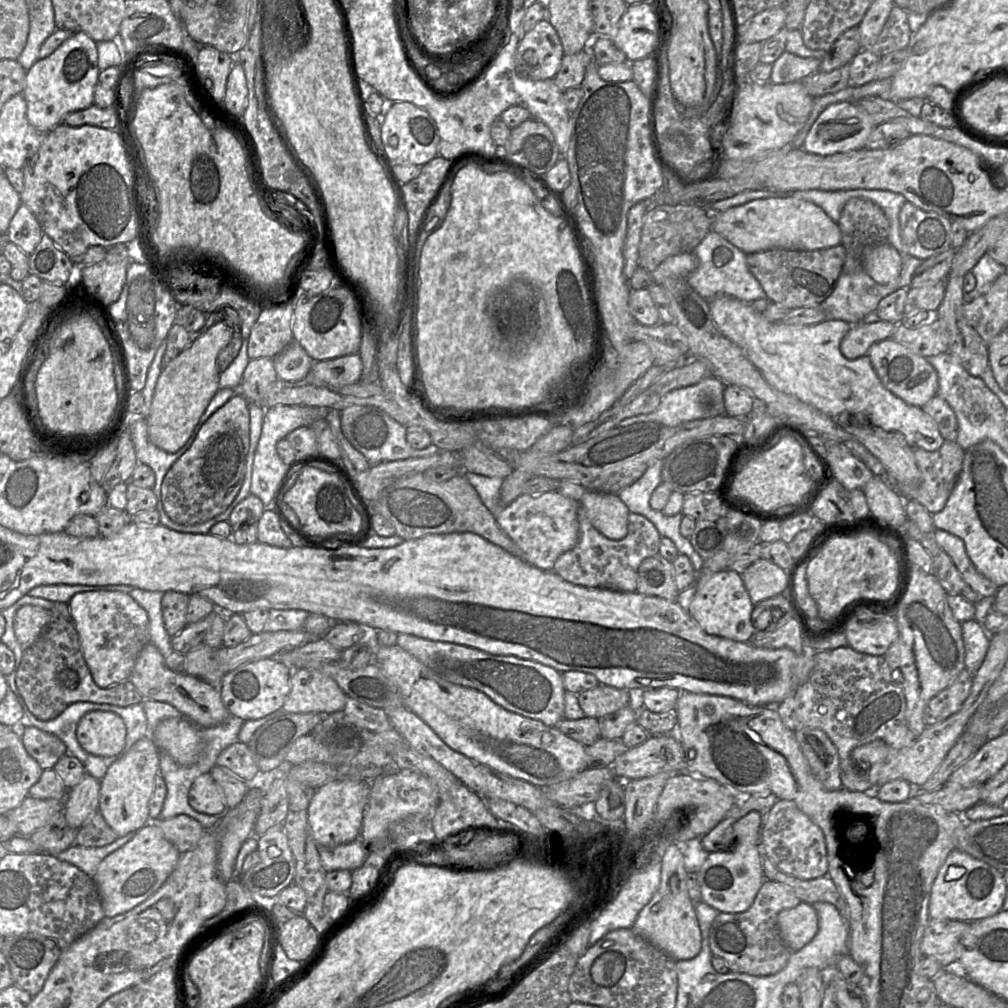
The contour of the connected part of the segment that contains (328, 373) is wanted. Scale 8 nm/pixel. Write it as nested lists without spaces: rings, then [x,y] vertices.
[[[358,353],[338,358],[313,361],[310,372],[319,380],[333,386],[345,386],[358,382],[363,364]]]

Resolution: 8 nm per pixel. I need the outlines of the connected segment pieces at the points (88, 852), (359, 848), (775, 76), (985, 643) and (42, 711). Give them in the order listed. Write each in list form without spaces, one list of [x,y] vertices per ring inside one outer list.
[[[136,832],[118,837],[114,842],[103,847],[84,847],[75,842],[66,850],[55,855],[59,860],[75,865],[92,879],[99,864],[111,853],[131,841]]]
[[[359,839],[333,848],[319,847],[318,853],[325,871],[355,870],[361,867],[369,855],[368,846]]]
[[[784,51],[772,63],[770,82],[785,84],[801,81],[807,76],[819,71],[821,60],[817,58],[804,58]]]
[[[974,619],[962,622],[961,628],[965,648],[965,668],[975,675],[985,659],[990,640],[983,624]]]
[[[54,603],[50,622],[38,639],[24,651],[16,674],[17,688],[29,711],[36,718],[48,721],[57,718],[69,705],[77,702],[119,707],[142,703],[143,696],[129,679],[108,688],[96,685],[84,659],[68,603]]]

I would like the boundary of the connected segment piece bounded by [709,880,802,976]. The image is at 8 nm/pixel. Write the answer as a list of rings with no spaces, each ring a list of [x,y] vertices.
[[[764,880],[749,909],[741,913],[721,912],[716,916],[709,931],[709,945],[712,954],[724,959],[731,972],[768,976],[781,971],[786,966],[791,952],[796,951],[790,951],[782,941],[777,927],[777,916],[780,911],[794,908],[800,902],[802,901],[788,885],[772,880]]]

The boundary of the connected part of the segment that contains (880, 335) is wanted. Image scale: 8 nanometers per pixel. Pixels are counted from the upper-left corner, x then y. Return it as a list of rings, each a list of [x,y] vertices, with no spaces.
[[[880,320],[851,325],[852,328],[840,343],[840,351],[848,360],[865,356],[873,344],[891,338],[898,324]]]

